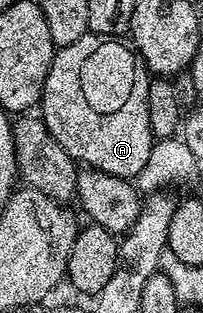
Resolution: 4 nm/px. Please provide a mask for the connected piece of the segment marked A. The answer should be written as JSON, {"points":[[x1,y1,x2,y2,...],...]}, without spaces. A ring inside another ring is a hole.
{"points":[[88,34,58,49,45,78,41,119,72,160,105,174,135,178,148,161,153,145,149,130,149,86,152,77,142,56,130,43,123,42,119,38]]}

